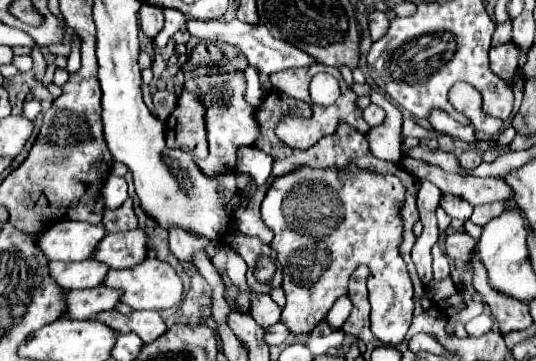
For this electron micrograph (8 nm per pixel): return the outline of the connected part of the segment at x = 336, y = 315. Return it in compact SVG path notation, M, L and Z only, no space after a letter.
M348 296L338 298L338 300L334 302L334 306L330 308L328 316L326 316L328 326L330 326L330 328L340 328L340 326L346 322L350 310L352 310L352 302L350 302L350 298L348 298Z

